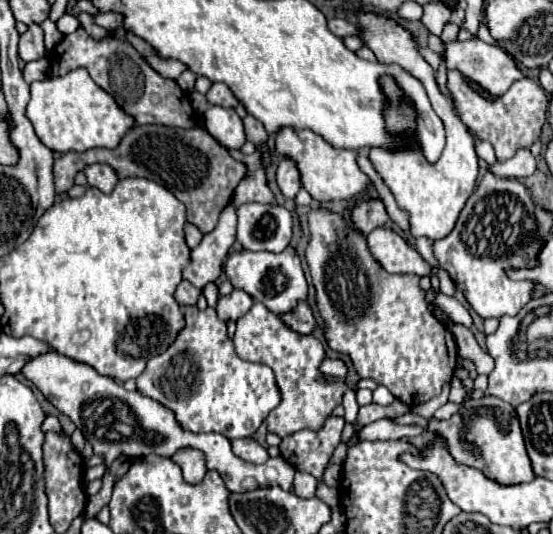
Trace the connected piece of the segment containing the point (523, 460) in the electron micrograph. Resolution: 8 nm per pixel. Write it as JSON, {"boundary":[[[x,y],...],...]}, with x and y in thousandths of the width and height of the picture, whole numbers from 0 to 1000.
{"boundary":[[[902,747],[902,758],[892,758],[892,773],[870,770],[870,766],[873,766],[870,755],[866,762],[855,758],[855,751],[852,758],[837,755],[837,766],[808,788],[794,788],[779,781],[772,803],[779,811],[797,811],[812,826],[812,841],[823,863],[855,871],[870,878],[881,893],[892,893],[895,901],[906,901],[913,908],[964,901],[967,886],[960,878],[960,863],[949,845],[949,830],[946,830],[946,815],[939,803],[931,766],[906,747]]]}

